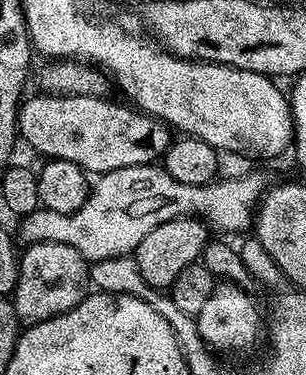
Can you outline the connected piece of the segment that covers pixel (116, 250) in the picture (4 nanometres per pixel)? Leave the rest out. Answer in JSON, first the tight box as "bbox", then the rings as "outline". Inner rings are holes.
{"bbox":[22,163,229,263],"outline":[[[155,163],[121,167],[117,171],[109,171],[102,174],[101,181],[103,181],[103,185],[97,186],[96,189],[94,186],[88,192],[86,203],[76,213],[58,213],[40,207],[34,213],[26,214],[22,218],[24,242],[57,241],[65,243],[76,249],[82,257],[86,257],[88,262],[94,263],[104,261],[106,257],[121,257],[130,254],[139,246],[141,239],[145,239],[145,235],[149,235],[149,231],[153,231],[153,227],[174,217],[198,215],[200,218],[207,219],[210,226],[216,225],[219,231],[226,231],[229,228],[229,205],[225,207],[225,179],[223,179],[219,209],[215,203],[215,193],[219,189],[217,181],[205,185],[177,183],[168,175],[166,169]]]}

